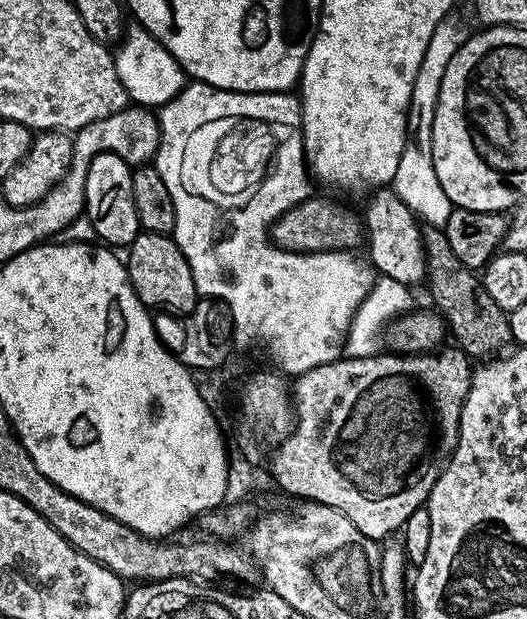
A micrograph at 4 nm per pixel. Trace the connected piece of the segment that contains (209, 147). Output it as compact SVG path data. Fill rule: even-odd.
M190 81L182 90L171 99L167 105L160 107L159 121L161 123L161 143L155 155L155 165L159 176L168 186L173 185L176 178L181 183L187 184L188 191L203 194L203 190L211 190L207 186L207 166L209 160L215 160L213 148L217 140L231 128L235 118L247 118L247 128L255 128L255 118L259 120L259 126L275 128L275 134L281 136L281 206L284 210L290 210L298 206L310 197L309 182L310 175L307 173L305 160L305 145L301 135L301 104L292 93L282 92L279 94L237 94L234 90L220 90L214 86L208 86L206 82Z

